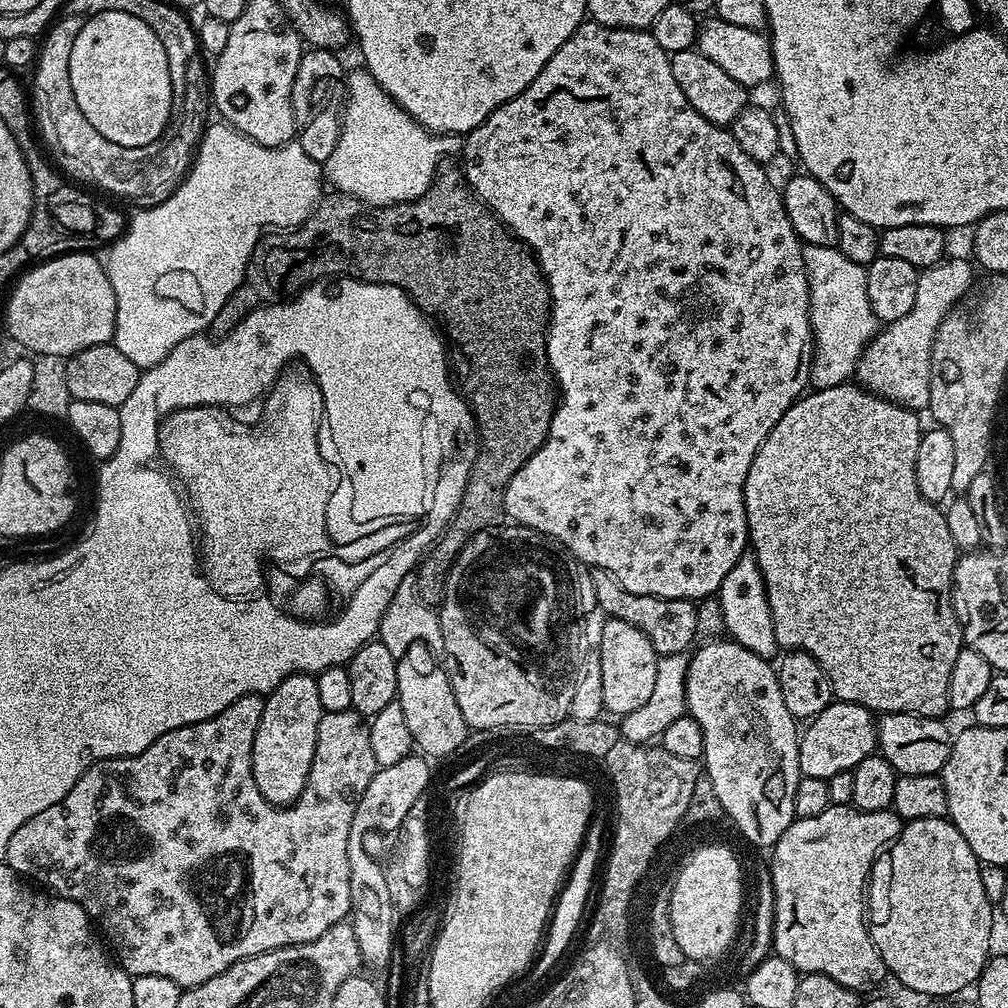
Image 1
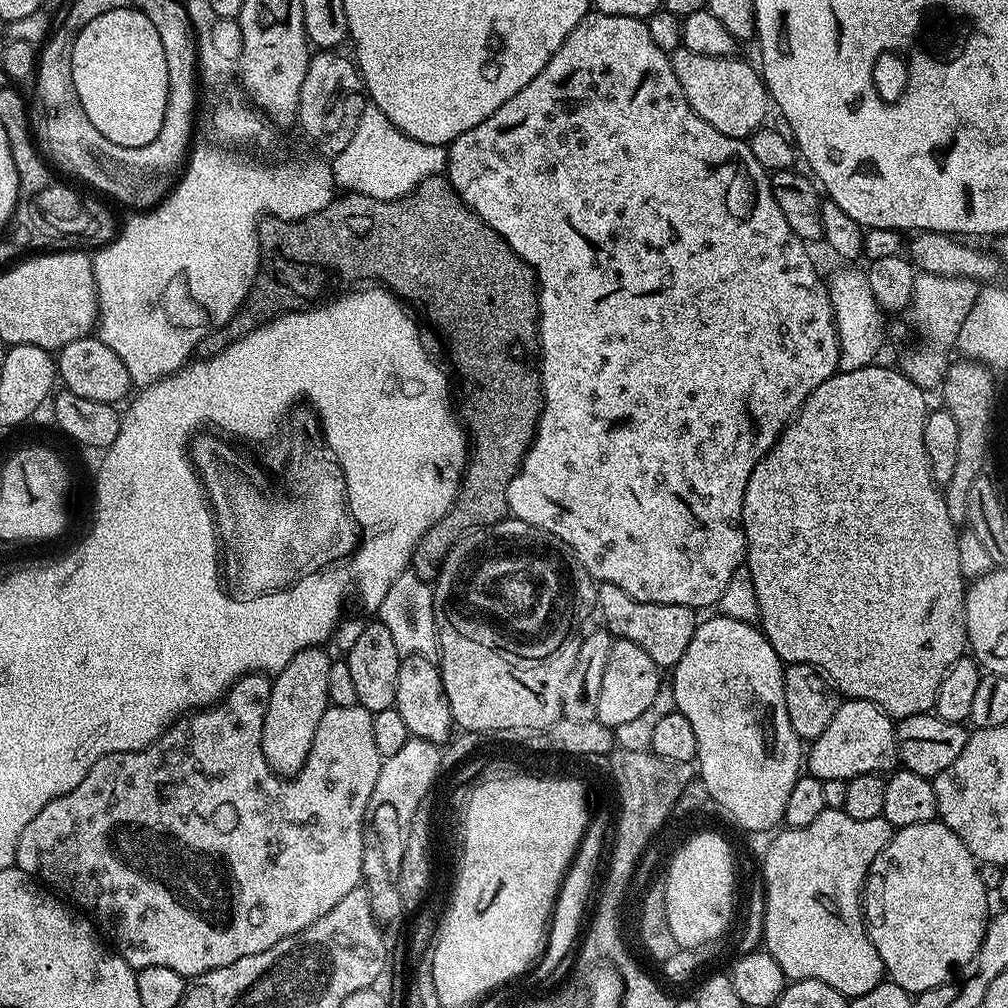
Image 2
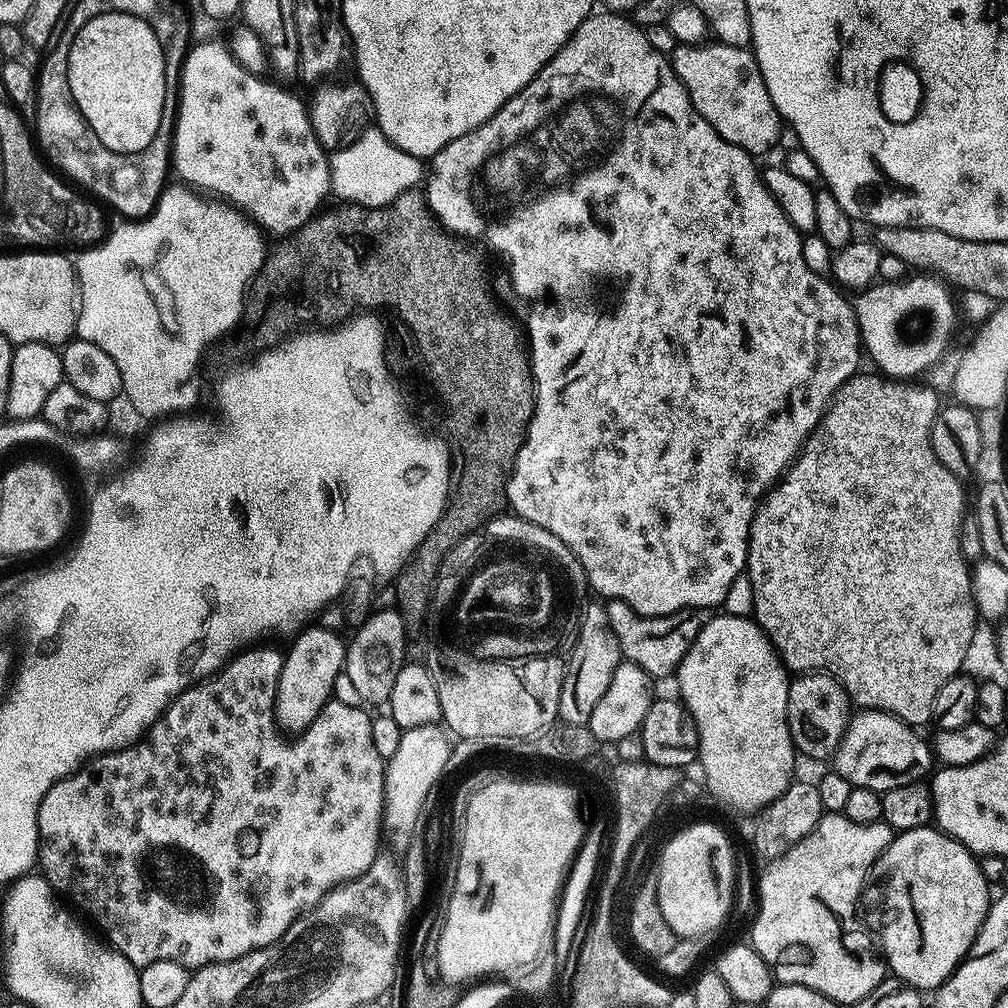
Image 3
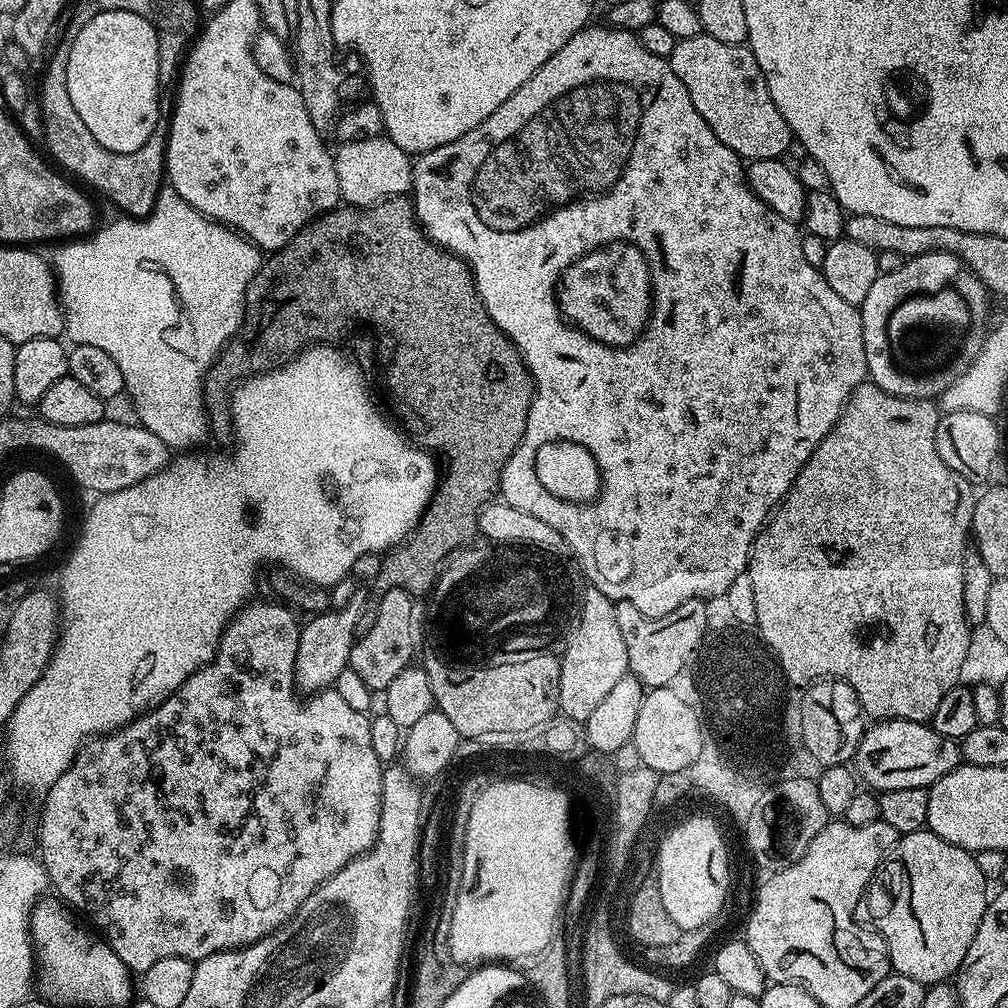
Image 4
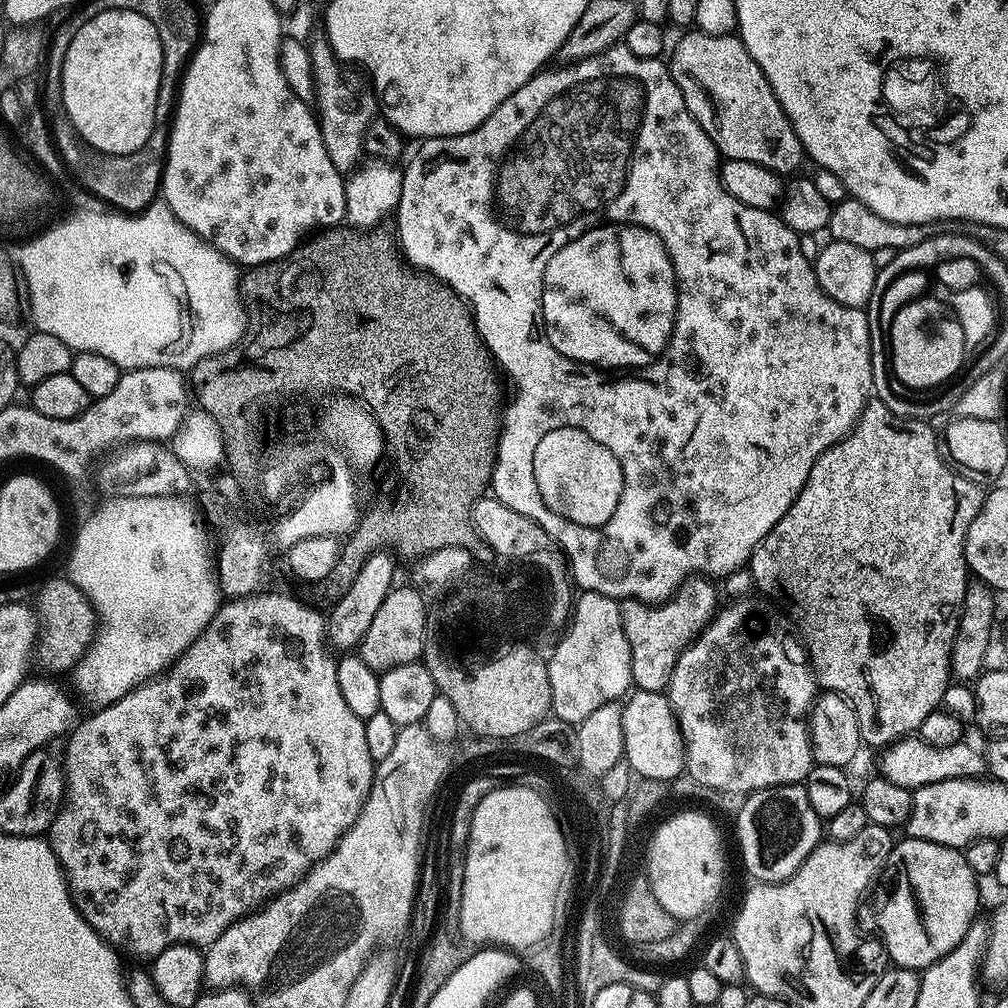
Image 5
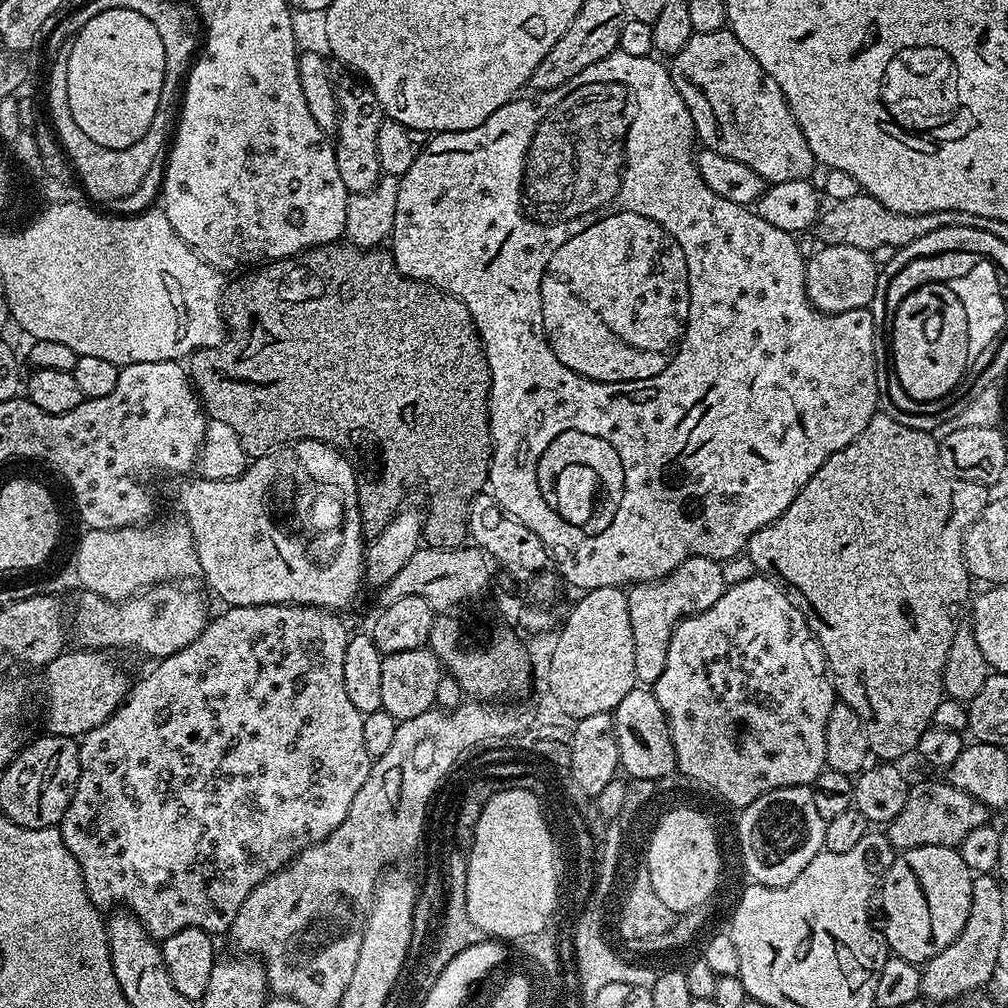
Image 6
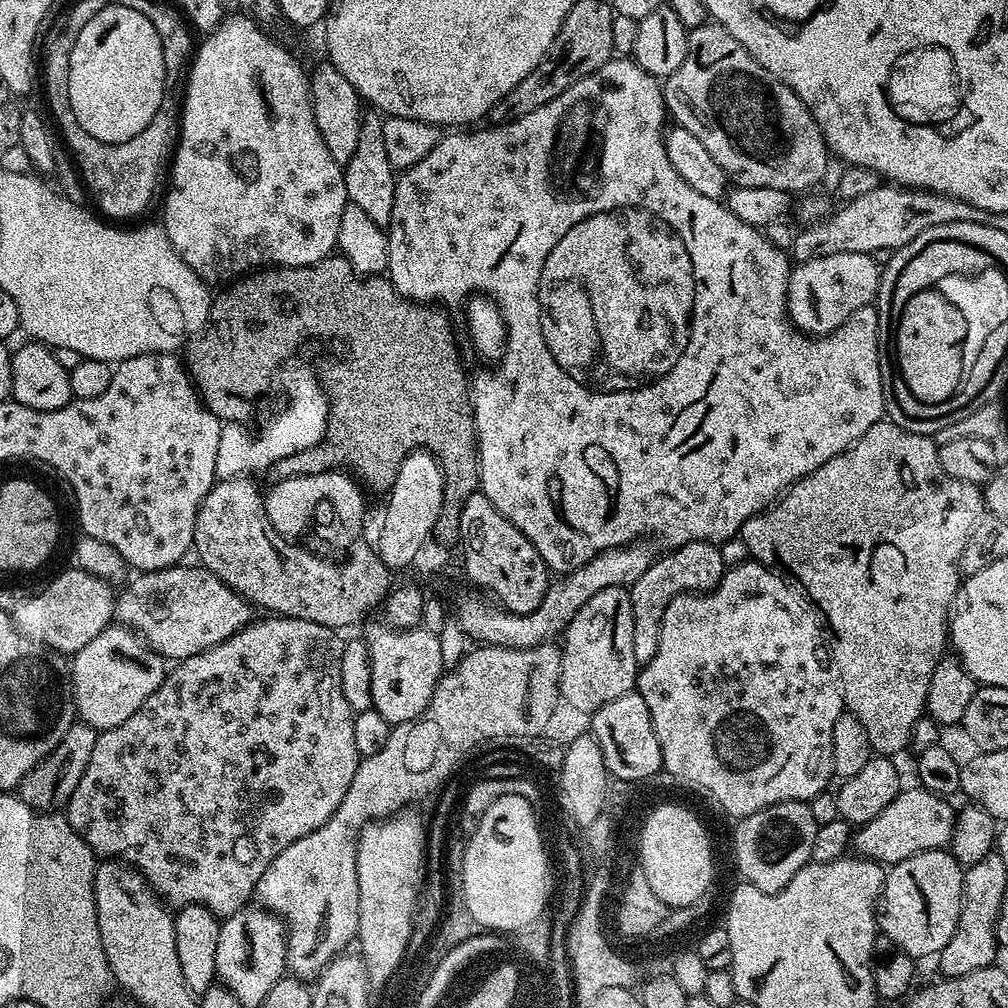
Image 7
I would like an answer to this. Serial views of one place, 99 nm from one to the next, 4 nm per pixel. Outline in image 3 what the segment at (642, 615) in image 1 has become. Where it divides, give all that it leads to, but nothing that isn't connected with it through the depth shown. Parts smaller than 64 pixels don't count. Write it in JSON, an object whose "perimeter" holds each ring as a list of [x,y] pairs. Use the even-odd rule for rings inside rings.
{"perimeter":[[[613,599],[607,601],[606,607],[623,659],[642,666],[648,676],[653,678],[671,677],[700,633],[701,617],[696,617],[699,615],[692,610],[671,612],[665,616],[639,616],[625,600]]]}

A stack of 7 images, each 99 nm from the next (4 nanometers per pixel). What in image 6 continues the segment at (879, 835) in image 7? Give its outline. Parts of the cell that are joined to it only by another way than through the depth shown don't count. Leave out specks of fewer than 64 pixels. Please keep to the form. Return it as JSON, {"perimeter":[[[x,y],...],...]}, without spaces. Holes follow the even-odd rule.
{"perimeter":[[[924,780],[921,784],[913,783],[909,787],[906,806],[902,806],[902,812],[898,814],[898,818],[894,818],[886,825],[886,835],[893,849],[903,850],[918,846],[956,848],[962,842],[962,838],[970,834],[970,830],[976,830],[978,826],[989,823],[990,809],[985,804],[978,802],[970,794],[958,790],[953,784],[940,780]]]}

